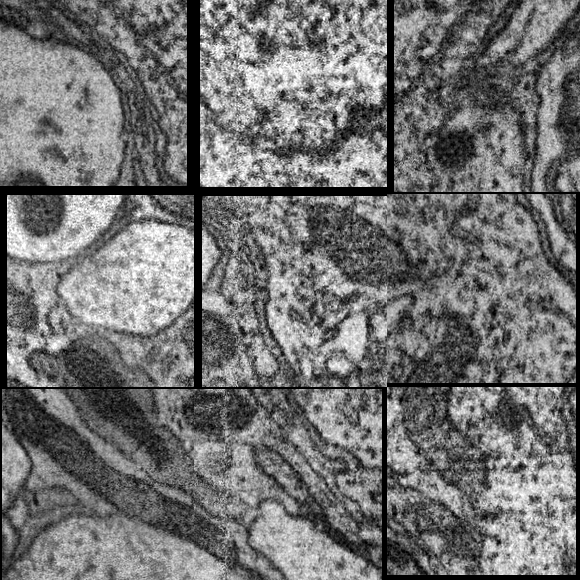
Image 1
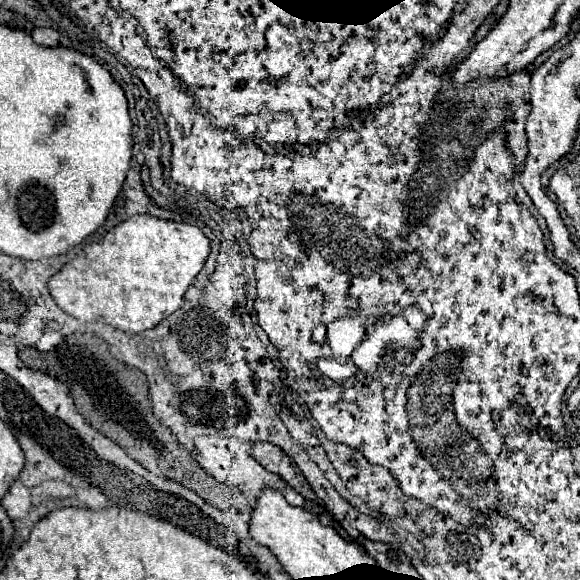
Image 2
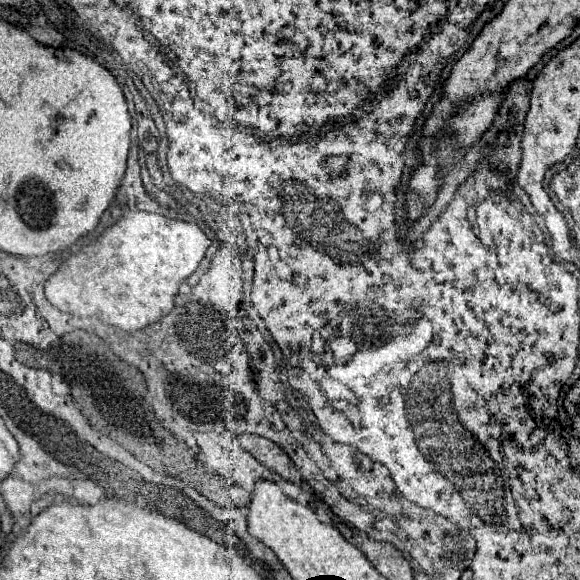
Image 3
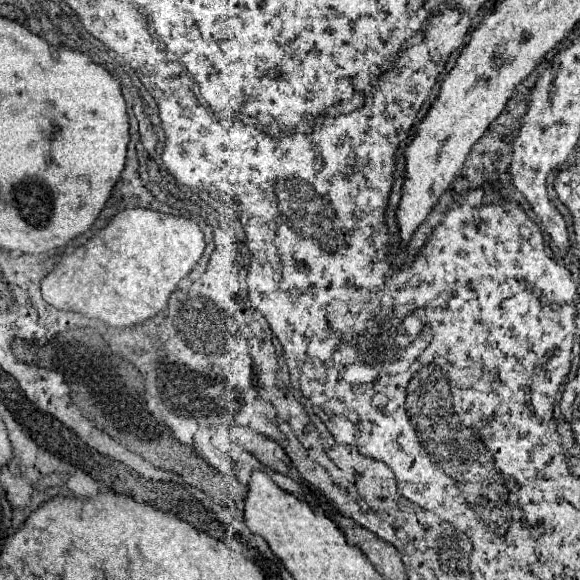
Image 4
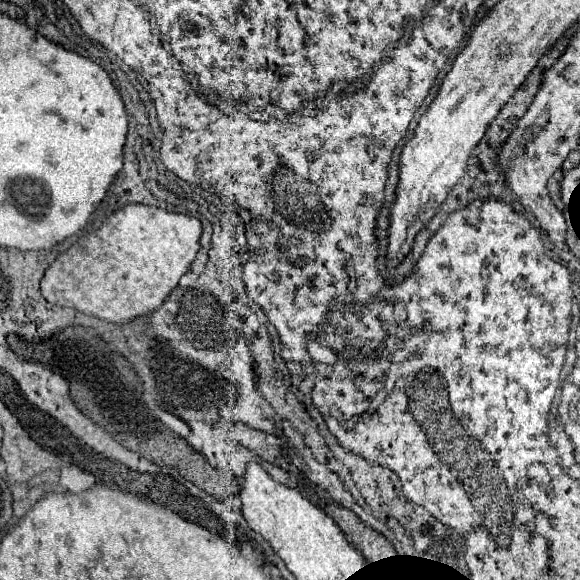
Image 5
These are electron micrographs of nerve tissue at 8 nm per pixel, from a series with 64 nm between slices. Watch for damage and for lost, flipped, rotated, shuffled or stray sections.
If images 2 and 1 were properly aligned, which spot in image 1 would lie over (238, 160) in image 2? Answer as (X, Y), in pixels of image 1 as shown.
(245, 153)

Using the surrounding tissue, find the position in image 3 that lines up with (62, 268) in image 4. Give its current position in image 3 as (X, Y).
(62, 268)

